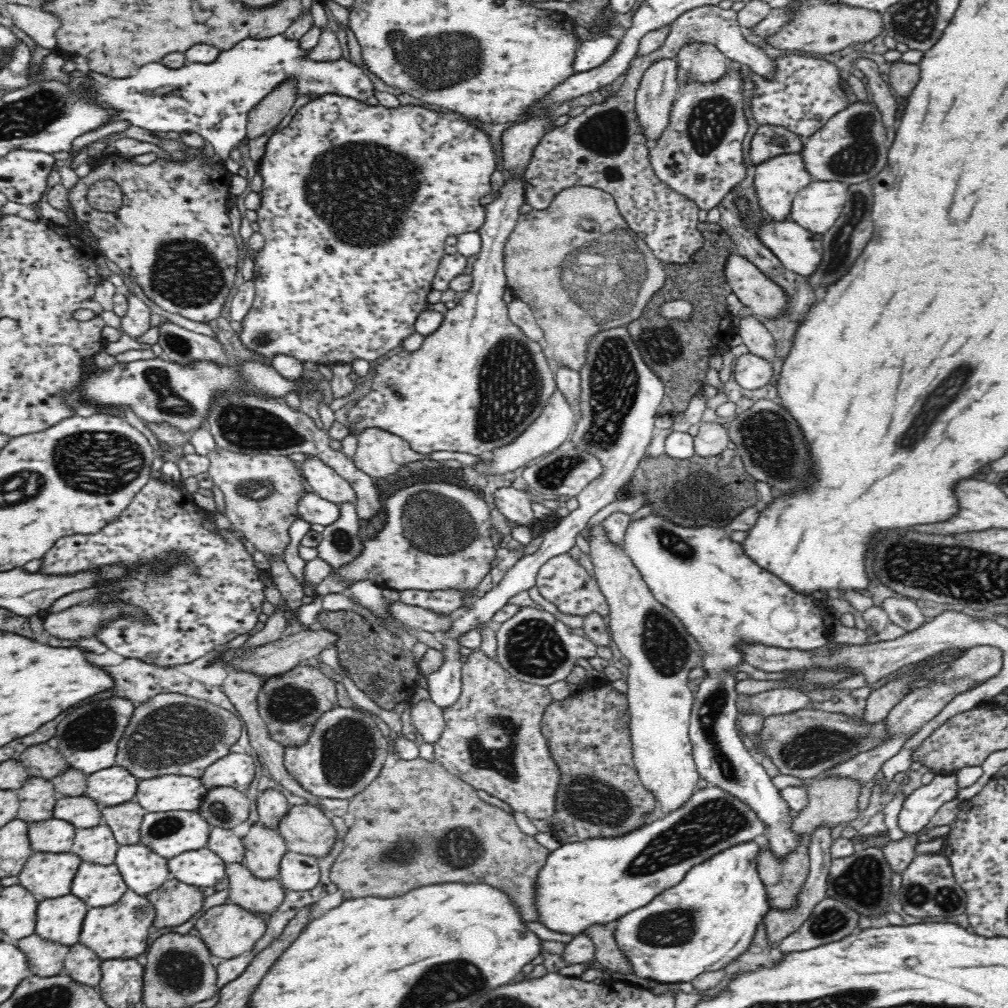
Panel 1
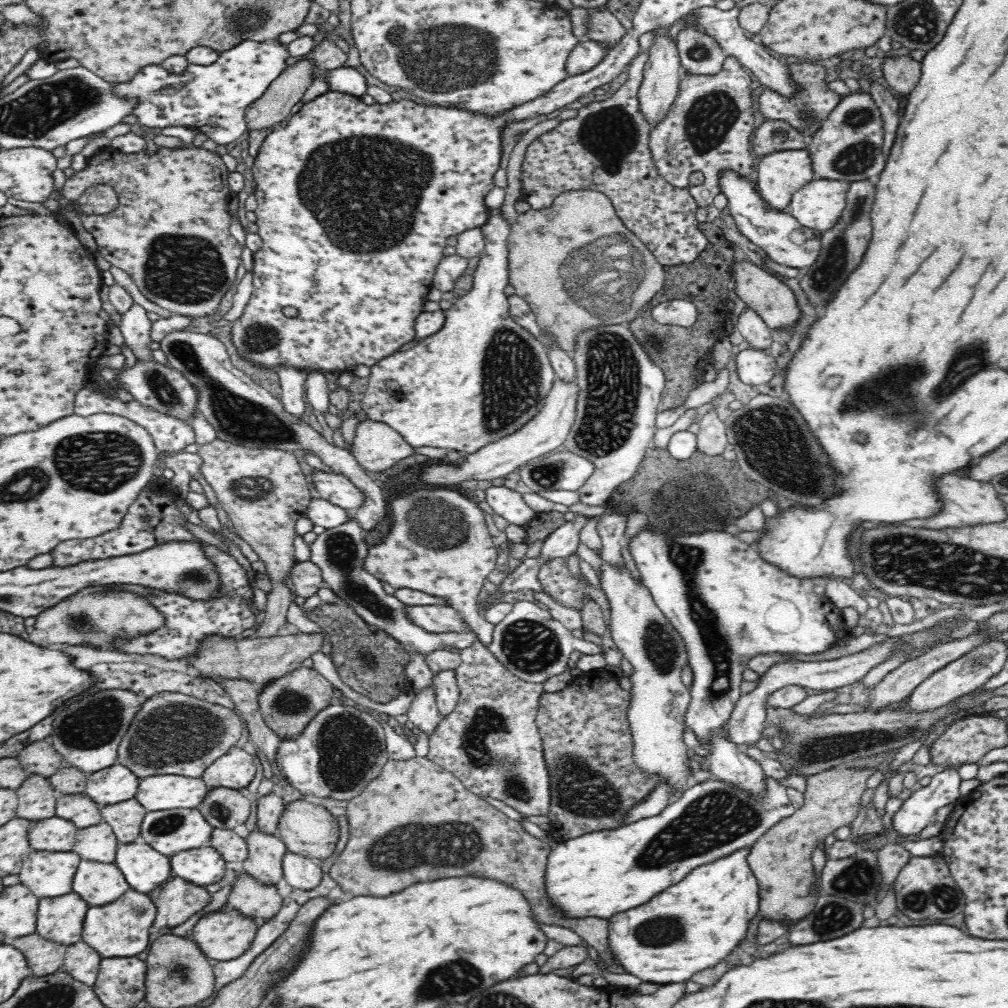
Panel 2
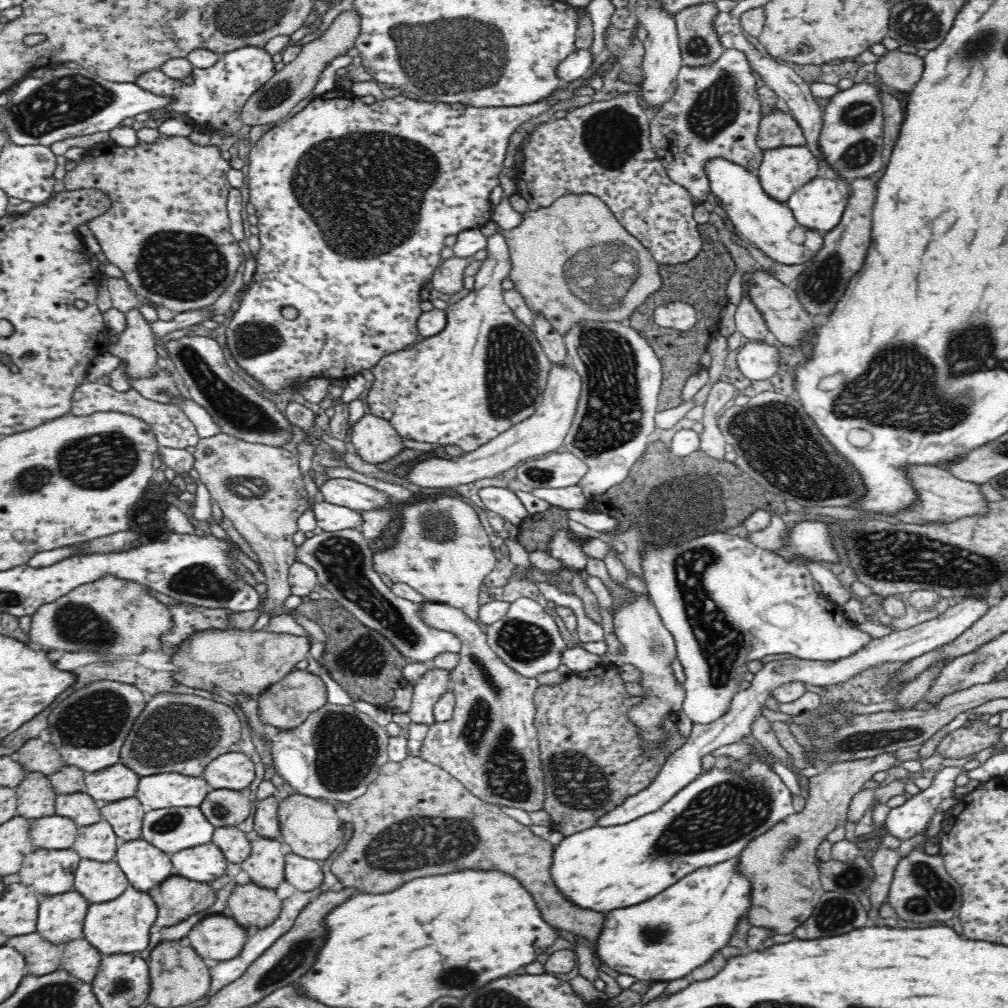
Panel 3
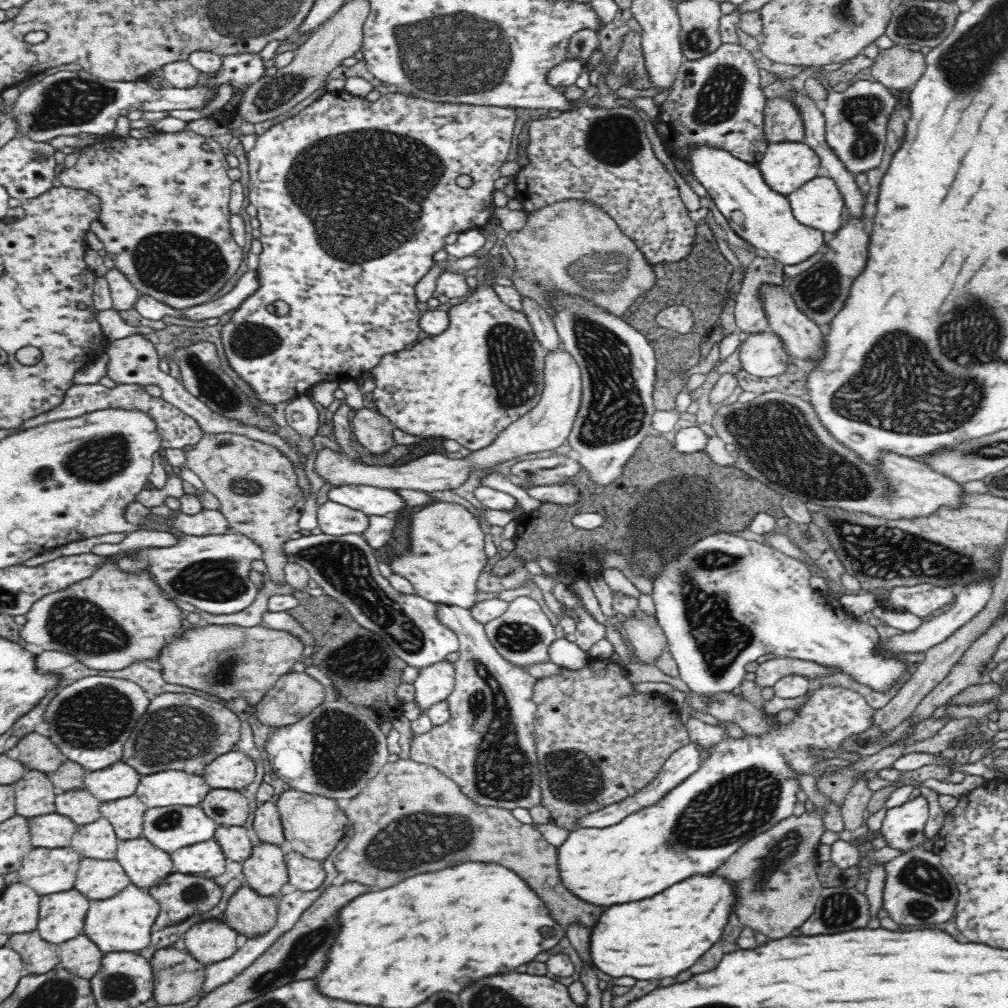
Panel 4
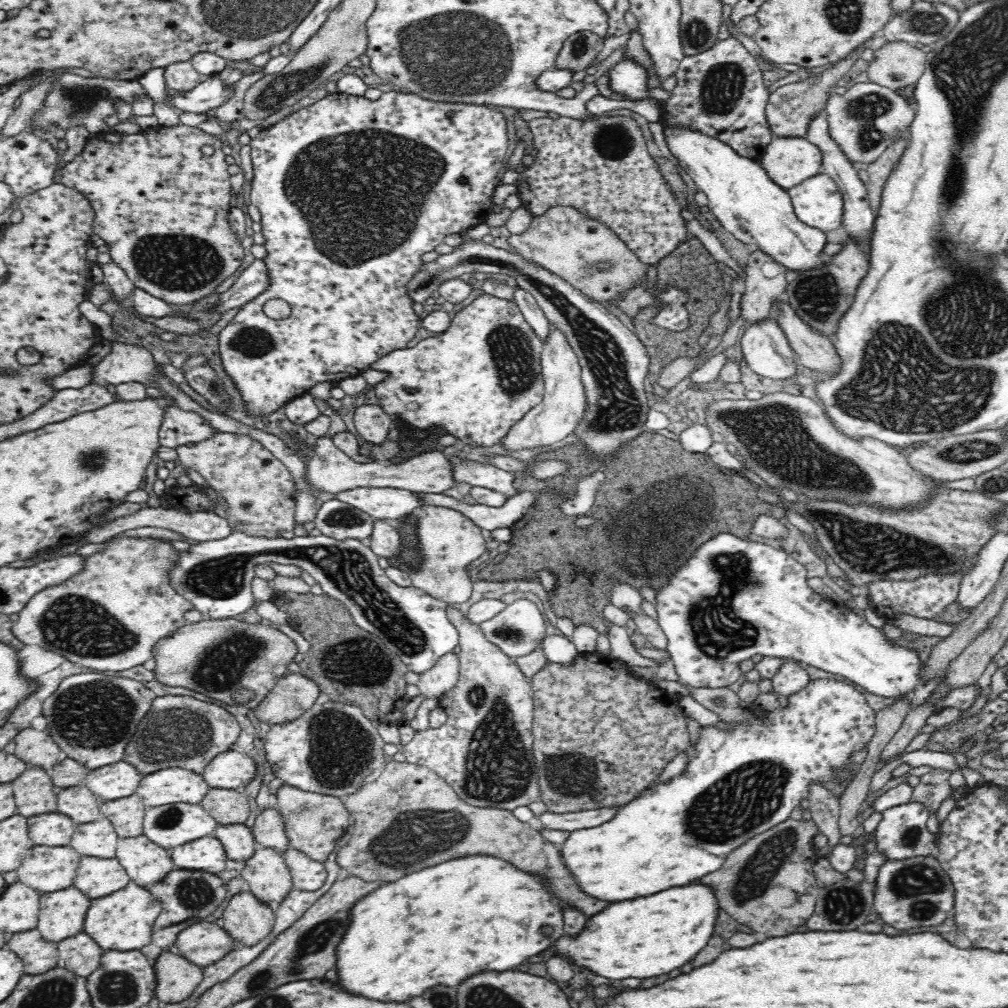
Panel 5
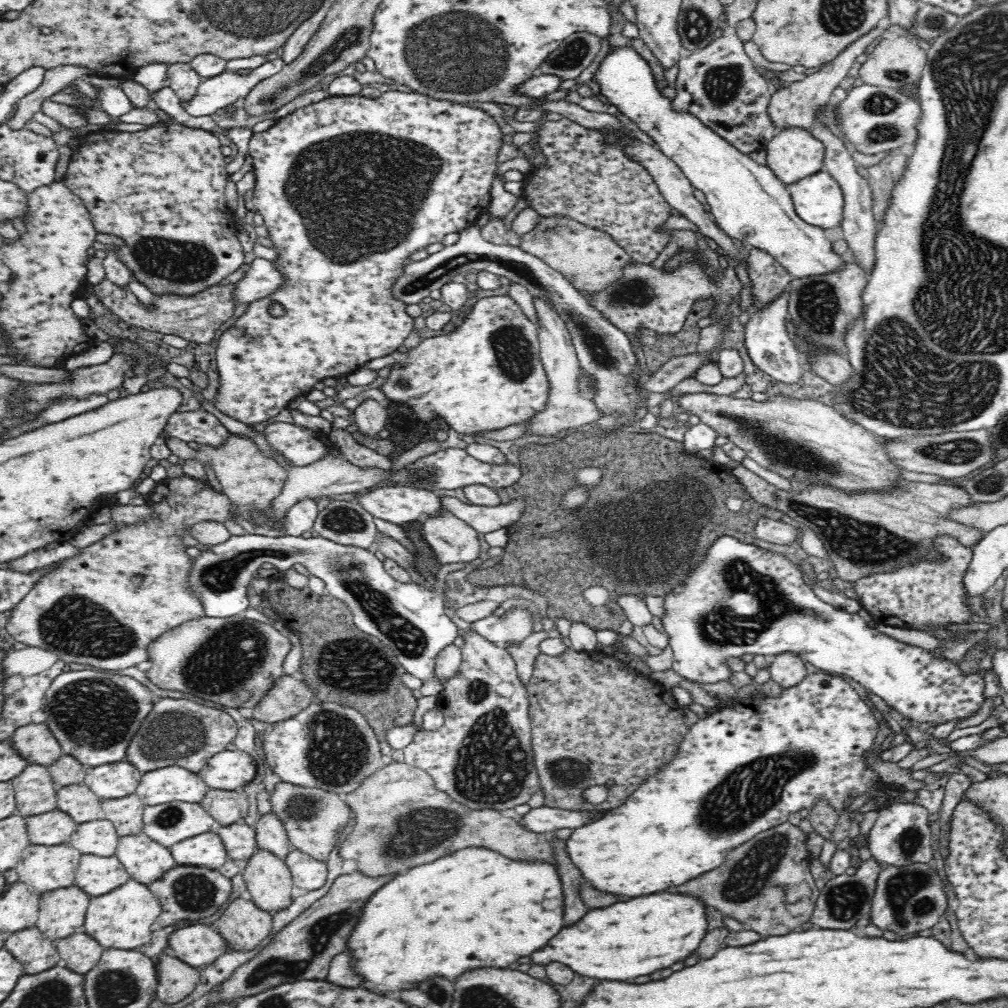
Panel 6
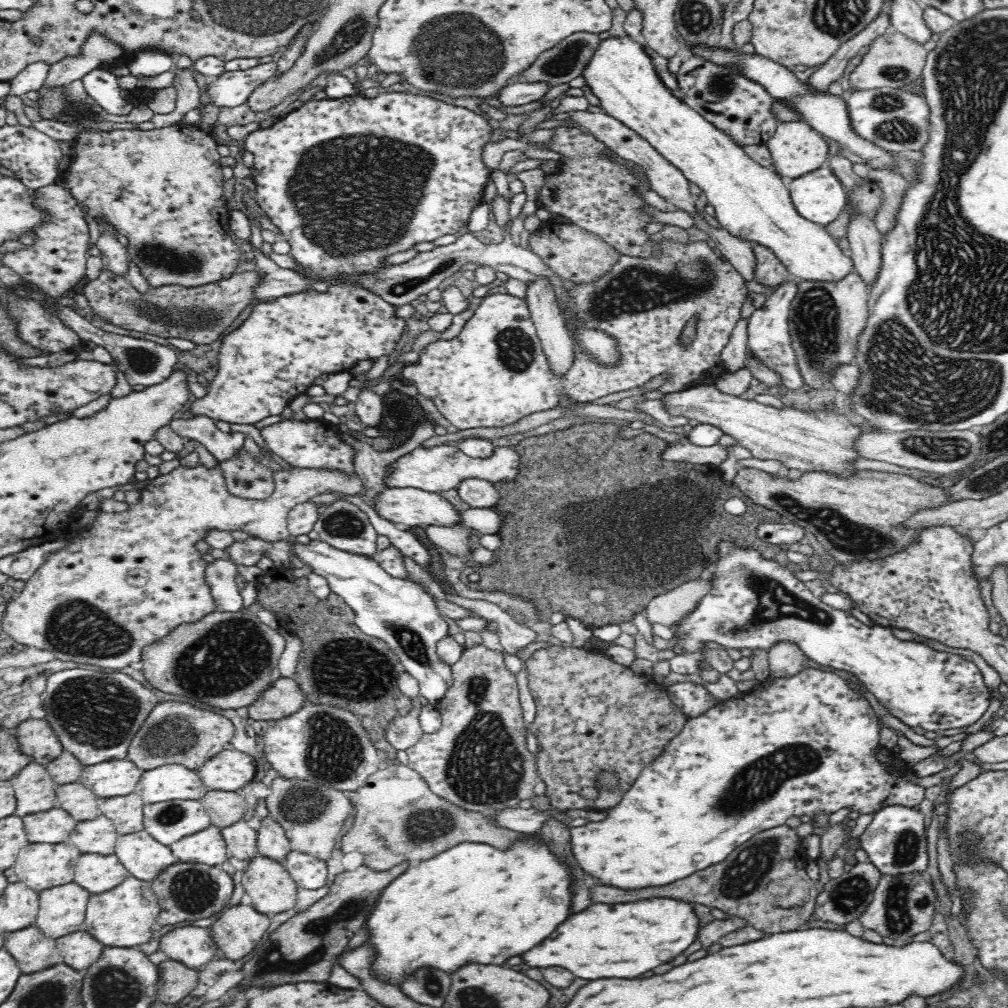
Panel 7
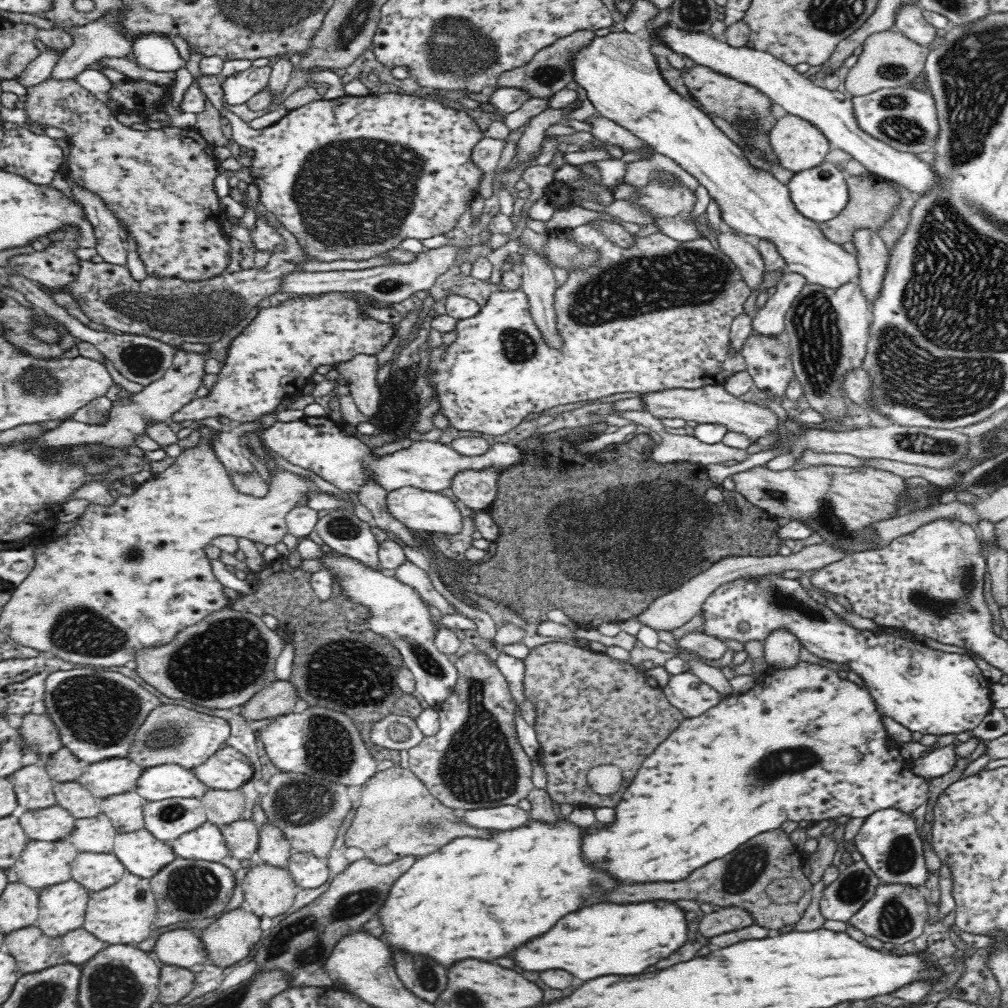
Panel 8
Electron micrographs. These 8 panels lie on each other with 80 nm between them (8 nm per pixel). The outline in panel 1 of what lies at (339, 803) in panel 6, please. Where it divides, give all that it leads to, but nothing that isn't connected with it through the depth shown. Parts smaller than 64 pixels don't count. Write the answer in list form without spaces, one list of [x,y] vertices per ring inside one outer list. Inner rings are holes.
[[[308,802],[290,806],[276,831],[285,840],[287,851],[317,859],[326,856],[336,842],[332,818]]]

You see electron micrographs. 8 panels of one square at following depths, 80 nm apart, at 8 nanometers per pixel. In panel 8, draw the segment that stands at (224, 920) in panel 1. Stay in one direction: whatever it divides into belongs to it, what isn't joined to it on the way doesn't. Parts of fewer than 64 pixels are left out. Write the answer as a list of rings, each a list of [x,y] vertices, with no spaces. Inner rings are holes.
[[[170,928],[172,932],[164,932],[158,936],[152,952],[156,953],[164,965],[188,969],[194,964],[206,960],[206,950],[191,929]]]

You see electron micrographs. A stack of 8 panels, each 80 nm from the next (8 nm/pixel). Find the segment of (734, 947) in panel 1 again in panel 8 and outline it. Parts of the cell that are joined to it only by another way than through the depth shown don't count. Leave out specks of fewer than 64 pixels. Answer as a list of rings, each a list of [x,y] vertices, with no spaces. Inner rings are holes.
[[[664,901],[626,906],[594,904],[560,918],[548,934],[532,938],[508,956],[522,970],[544,972],[548,968],[562,968],[580,980],[606,974],[640,974],[686,942],[686,920],[689,918],[681,908]]]

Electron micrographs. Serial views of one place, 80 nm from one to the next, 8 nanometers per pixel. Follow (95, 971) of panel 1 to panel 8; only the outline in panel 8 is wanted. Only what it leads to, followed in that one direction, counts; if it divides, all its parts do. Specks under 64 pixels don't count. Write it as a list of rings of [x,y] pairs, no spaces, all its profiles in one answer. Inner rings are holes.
[[[84,927],[68,931],[57,939],[61,960],[72,964],[85,964],[90,958],[110,946],[110,944],[96,938]]]

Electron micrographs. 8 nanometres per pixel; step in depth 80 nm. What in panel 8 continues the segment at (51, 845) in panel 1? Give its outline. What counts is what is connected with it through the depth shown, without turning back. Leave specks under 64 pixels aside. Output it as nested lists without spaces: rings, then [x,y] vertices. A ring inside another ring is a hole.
[[[56,804],[18,812],[18,820],[29,840],[54,842],[63,840],[72,832],[75,818],[69,810]]]

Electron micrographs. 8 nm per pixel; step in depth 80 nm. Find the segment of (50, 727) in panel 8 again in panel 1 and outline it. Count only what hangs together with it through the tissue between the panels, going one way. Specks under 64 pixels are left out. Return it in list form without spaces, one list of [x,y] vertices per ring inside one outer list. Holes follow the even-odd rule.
[[[48,744],[30,746],[20,754],[20,762],[26,766],[30,776],[42,776],[42,778],[54,778],[56,774],[68,769],[65,758],[50,748]]]

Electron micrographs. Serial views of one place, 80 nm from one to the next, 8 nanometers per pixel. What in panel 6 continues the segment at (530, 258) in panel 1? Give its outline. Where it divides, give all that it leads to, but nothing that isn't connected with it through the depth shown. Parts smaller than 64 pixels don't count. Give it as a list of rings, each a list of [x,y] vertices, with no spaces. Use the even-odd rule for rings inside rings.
[[[558,215],[541,218],[530,232],[519,237],[519,247],[537,256],[585,292],[598,292],[606,288],[606,284],[620,278],[622,268],[632,259],[622,247],[612,241],[608,233]]]

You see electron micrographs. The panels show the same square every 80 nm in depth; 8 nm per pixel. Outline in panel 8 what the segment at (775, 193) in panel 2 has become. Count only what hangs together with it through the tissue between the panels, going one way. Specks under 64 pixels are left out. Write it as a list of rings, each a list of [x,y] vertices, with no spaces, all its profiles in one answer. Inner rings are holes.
[[[792,114],[776,120],[768,133],[779,164],[795,173],[818,166],[832,148],[817,126]]]

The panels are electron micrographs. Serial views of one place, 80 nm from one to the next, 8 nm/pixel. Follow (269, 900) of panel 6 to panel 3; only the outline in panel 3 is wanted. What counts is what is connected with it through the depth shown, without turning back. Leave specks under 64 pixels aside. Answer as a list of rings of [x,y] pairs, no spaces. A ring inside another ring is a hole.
[[[261,837],[251,842],[248,858],[241,862],[248,881],[265,890],[276,892],[285,880],[285,855],[280,850],[280,842]]]

